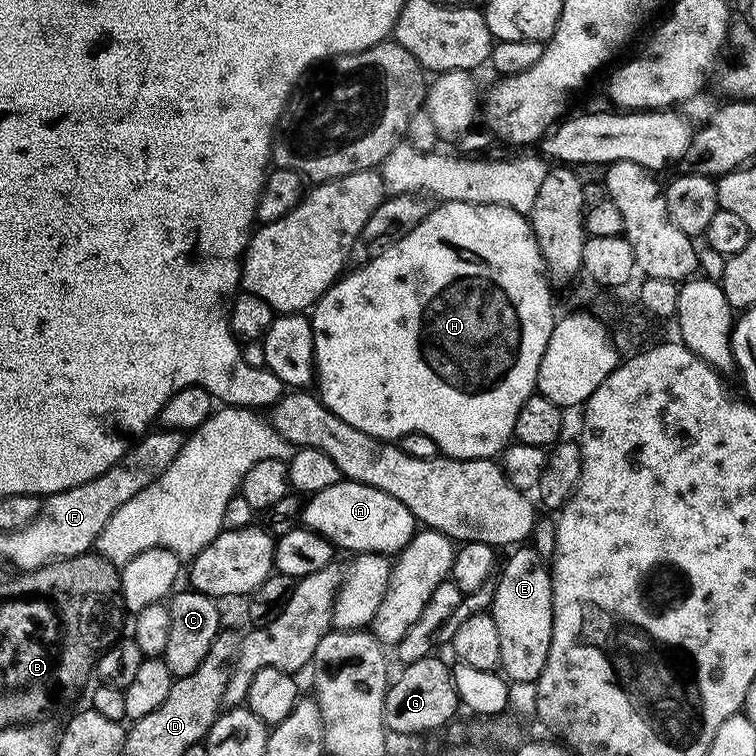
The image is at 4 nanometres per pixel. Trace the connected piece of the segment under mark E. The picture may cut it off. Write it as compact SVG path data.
M520 546L513 552L516 553L509 558L501 574L498 574L498 590L494 594L490 615L494 618L494 626L498 626L499 667L502 669L503 675L512 682L530 683L535 682L540 677L546 666L546 658L550 654L552 573L549 565L536 553L532 546Z

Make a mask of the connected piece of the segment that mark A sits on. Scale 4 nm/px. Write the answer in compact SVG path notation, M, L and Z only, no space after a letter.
M342 478L326 490L311 493L304 508L303 527L311 528L332 541L337 549L349 548L352 554L361 552L379 552L396 554L405 548L418 531L418 522L414 514L398 498L378 490L374 486L359 484Z

